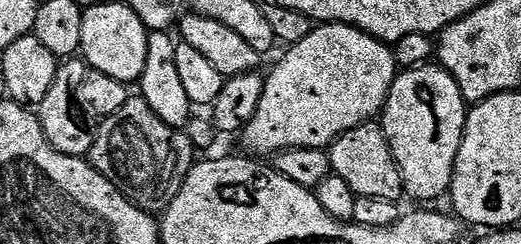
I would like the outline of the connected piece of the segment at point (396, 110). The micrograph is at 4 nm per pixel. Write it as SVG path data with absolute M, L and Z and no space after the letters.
M424 63L407 67L396 76L381 114L381 128L391 145L399 164L403 184L408 194L415 197L439 197L448 192L455 174L457 151L463 142L463 129L467 126L469 103L463 97L457 79L438 63Z

